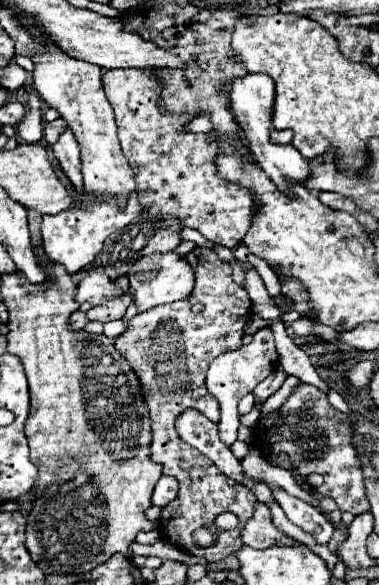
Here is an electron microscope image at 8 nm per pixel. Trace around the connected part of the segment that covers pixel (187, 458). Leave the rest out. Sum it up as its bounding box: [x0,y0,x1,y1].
[114,247,258,561]

